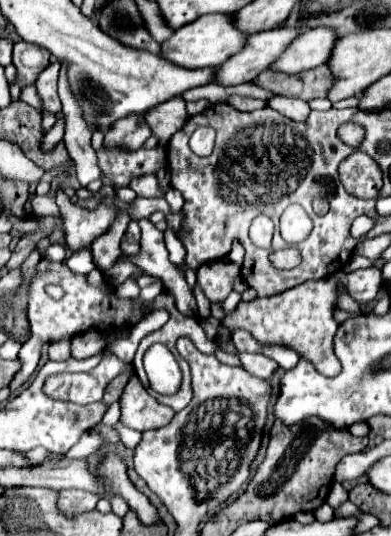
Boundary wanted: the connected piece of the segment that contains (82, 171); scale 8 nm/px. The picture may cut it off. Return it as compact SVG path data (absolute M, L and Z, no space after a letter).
M66 79L58 81L58 95L62 99L62 111L66 113L64 143L74 161L78 183L88 187L90 181L100 177L96 153L92 149L92 131L86 129L86 121L82 121L82 109L78 109L78 101L74 101L74 93L70 93Z

